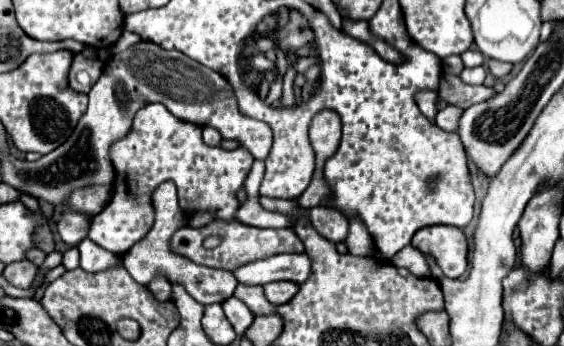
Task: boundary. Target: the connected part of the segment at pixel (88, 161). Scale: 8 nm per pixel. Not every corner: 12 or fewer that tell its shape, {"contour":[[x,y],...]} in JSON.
{"contour":[[148,41],[115,54],[59,148],[33,162],[57,210],[111,184],[109,150],[151,102],[217,128],[259,160],[269,124],[221,74]]}

